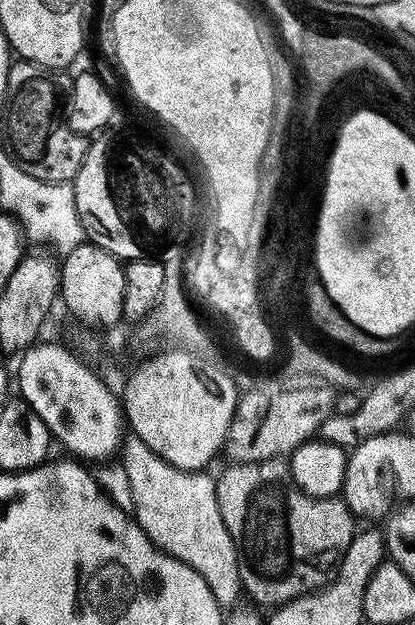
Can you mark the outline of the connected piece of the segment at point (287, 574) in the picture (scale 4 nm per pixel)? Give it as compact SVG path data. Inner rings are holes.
M282 459L230 463L226 467L216 477L218 503L220 515L238 553L239 579L245 596L259 601L254 602L259 606L277 607L305 593L317 593L329 585L356 532L356 518L345 501L333 497L310 497L302 492L301 487L290 478L289 464Z

